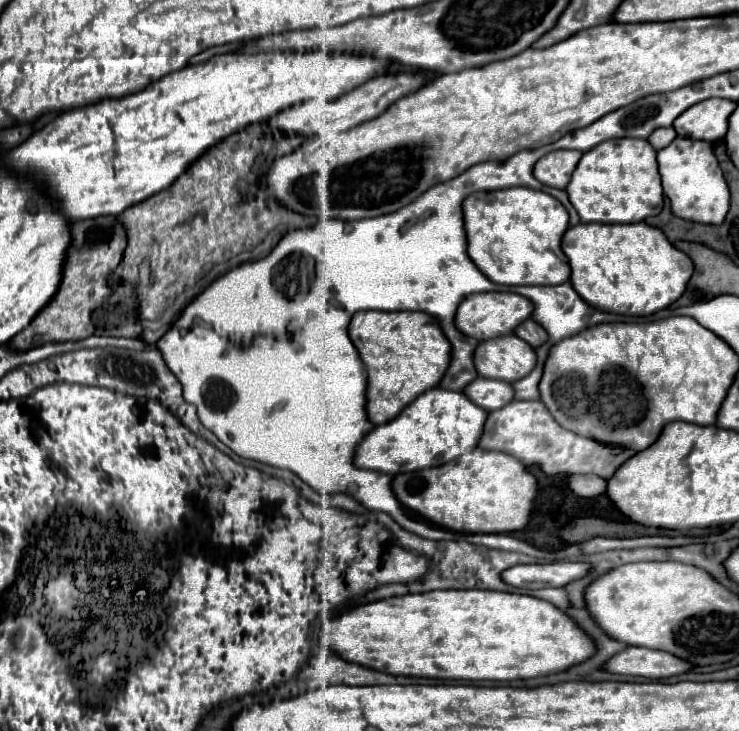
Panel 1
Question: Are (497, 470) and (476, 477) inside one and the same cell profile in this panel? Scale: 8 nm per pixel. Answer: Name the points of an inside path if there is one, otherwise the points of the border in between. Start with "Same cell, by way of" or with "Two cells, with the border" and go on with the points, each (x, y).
Same cell, by way of (486, 475)

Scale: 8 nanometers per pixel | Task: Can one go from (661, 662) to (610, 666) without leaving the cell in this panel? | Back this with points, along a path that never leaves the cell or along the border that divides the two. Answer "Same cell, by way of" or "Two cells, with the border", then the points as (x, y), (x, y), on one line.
Same cell, by way of (649, 662)

